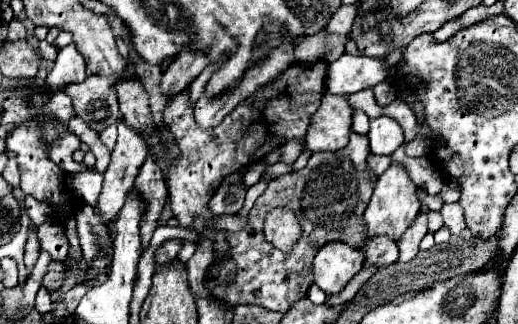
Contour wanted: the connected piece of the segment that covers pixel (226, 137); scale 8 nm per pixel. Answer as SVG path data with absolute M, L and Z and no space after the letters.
M323 60L315 62L313 66L293 64L289 70L279 74L273 82L257 90L253 98L247 98L239 104L223 122L213 130L203 130L195 124L193 108L189 108L187 90L173 98L165 108L165 124L173 132L179 148L181 158L175 166L169 168L167 188L169 188L169 202L173 216L179 220L181 228L193 230L195 220L213 220L215 216L209 212L209 198L215 194L215 188L221 180L241 166L259 162L267 156L273 148L287 140L303 140L311 116L319 108L323 98L323 80L327 74L327 64Z

